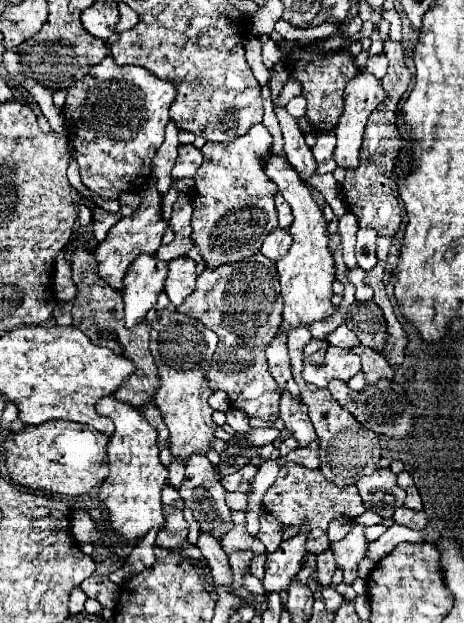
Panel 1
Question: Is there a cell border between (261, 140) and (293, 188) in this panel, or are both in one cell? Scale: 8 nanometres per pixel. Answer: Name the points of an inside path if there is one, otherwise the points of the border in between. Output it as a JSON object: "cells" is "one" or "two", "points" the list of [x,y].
{"cells":"two","points":[[271,152],[263,158],[264,173],[266,173],[268,179],[272,180],[272,183],[278,186],[279,192]]}

